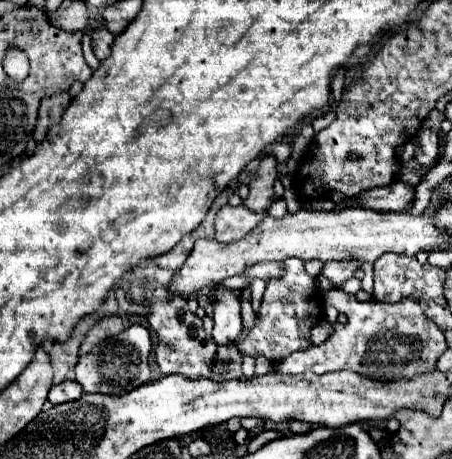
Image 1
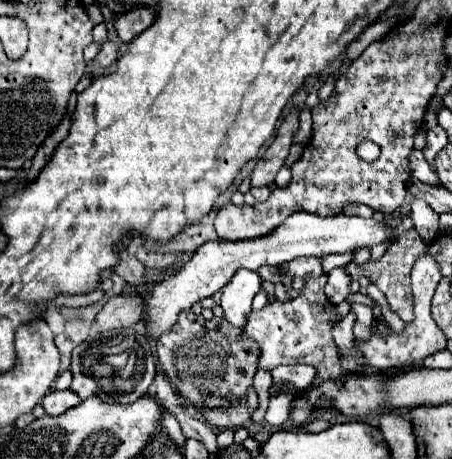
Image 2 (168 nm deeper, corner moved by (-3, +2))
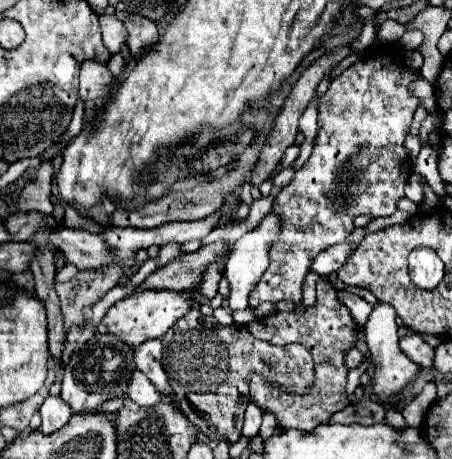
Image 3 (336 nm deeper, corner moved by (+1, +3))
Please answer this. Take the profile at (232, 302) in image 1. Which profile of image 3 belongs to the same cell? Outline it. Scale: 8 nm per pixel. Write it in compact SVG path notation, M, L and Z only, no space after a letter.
M269 213L269 215L265 215L265 219L251 233L243 235L237 243L233 243L231 255L229 255L227 265L225 265L225 279L229 281L227 303L229 303L229 309L233 313L243 311L243 309L249 307L247 305L249 293L259 283L261 275L265 273L265 269L269 265L269 243L273 243L273 239L277 239L277 217L273 213Z

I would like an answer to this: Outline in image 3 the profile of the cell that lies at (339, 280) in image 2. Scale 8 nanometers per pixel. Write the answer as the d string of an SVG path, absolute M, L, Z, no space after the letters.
M337 289L337 299L351 309L351 315L355 317L355 321L357 321L359 325L365 325L369 313L371 313L371 309L373 309L365 299L361 299L361 297L345 291L345 289Z

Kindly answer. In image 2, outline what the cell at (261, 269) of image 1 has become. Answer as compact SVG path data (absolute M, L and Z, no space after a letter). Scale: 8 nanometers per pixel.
M309 256L309 258L295 258L293 262L287 262L285 266L289 266L289 272L293 278L317 278L323 272L323 266L321 266L321 258L317 256Z

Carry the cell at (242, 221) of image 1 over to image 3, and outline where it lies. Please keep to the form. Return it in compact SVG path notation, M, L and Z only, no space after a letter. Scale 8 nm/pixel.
M383 53L355 61L331 81L329 91L319 99L319 133L313 143L313 153L307 163L295 171L293 181L285 185L273 201L273 213L281 221L279 241L273 243L269 251L271 263L249 295L251 307L257 307L263 301L299 303L311 259L319 251L345 241L357 215L371 215L369 209L381 209L381 217L389 217L397 211L397 201L403 197L403 187L413 173L413 163L403 147L403 139L409 133L413 113L419 105L419 99L411 93L409 85L419 77L421 75L407 67L401 57Z

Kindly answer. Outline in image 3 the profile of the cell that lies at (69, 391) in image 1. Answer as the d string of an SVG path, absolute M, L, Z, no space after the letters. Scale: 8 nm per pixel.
M47 397L47 399L43 401L39 413L41 413L41 419L43 419L41 431L45 431L45 433L49 435L49 433L61 429L61 427L69 421L69 417L71 417L71 407L69 407L69 403L65 403L65 401L59 399L59 397Z

